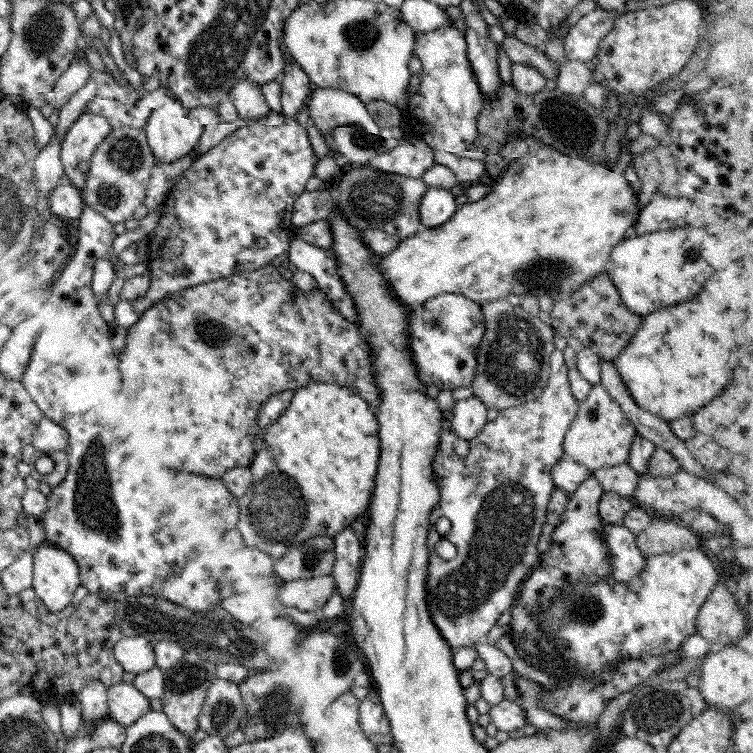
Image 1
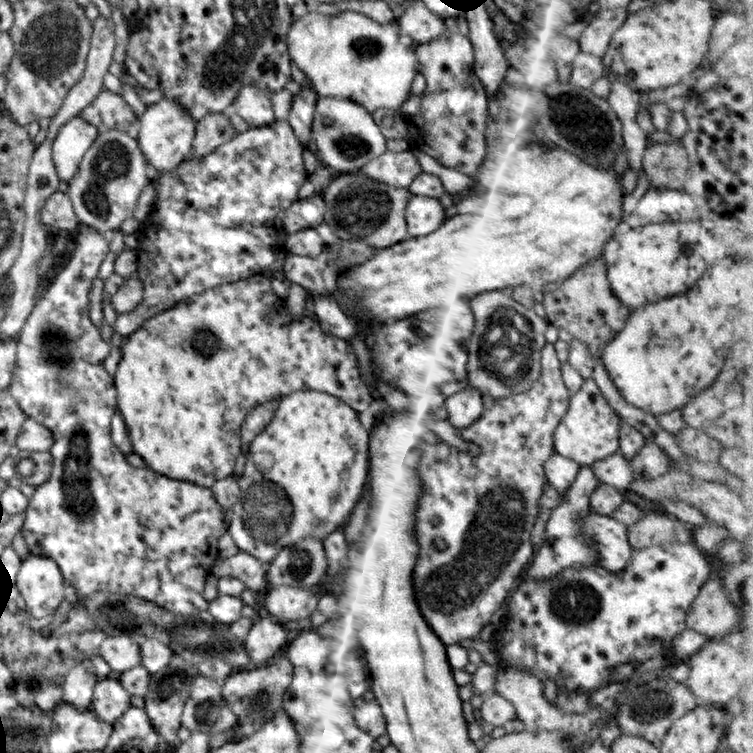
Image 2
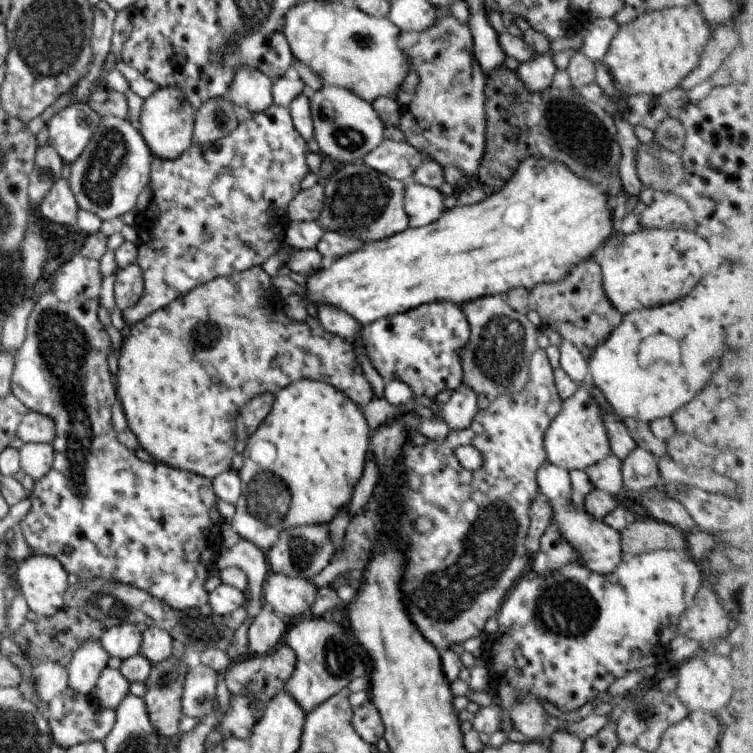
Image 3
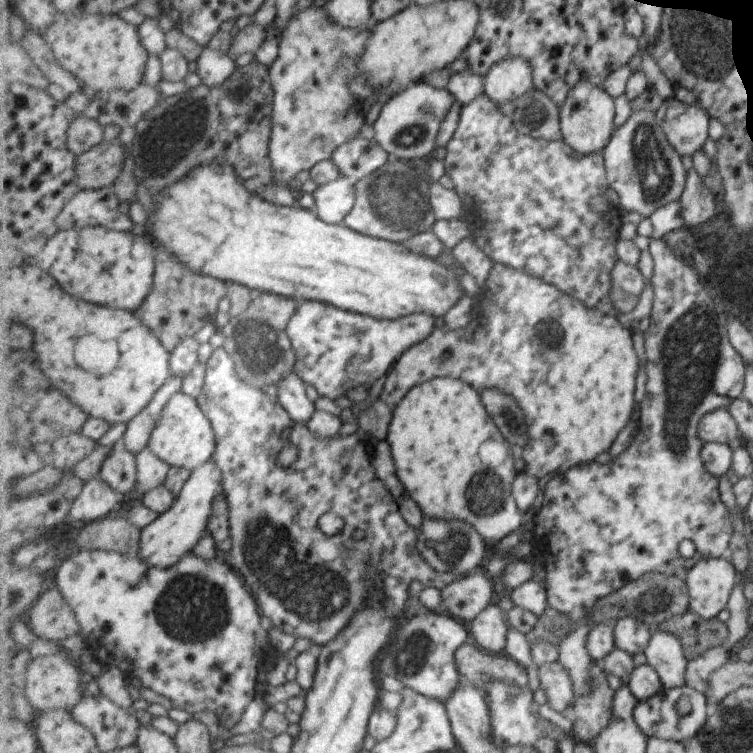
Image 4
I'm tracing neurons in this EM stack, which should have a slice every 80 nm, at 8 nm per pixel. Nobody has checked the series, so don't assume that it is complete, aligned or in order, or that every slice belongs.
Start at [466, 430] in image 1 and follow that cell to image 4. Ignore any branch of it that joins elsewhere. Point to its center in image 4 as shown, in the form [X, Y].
[290, 393]

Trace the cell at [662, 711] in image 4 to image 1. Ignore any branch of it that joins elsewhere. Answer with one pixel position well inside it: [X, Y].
[106, 734]

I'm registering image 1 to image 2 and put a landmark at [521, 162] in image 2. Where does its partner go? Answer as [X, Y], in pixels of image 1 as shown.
[528, 167]

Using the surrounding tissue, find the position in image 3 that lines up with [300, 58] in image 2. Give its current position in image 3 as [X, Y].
[302, 50]

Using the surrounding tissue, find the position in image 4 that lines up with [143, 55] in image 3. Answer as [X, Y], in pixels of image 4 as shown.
[609, 55]

